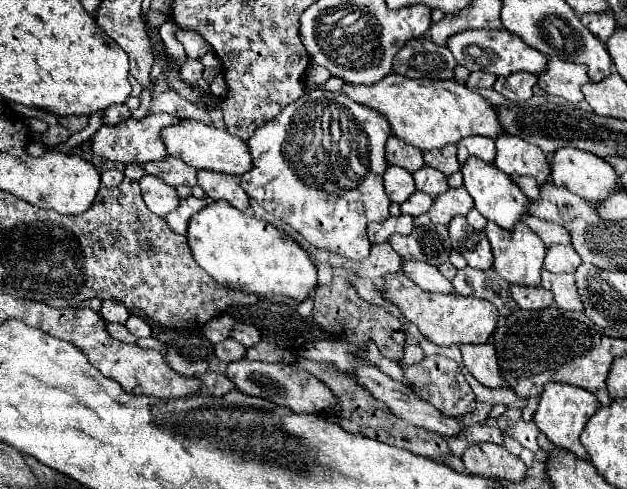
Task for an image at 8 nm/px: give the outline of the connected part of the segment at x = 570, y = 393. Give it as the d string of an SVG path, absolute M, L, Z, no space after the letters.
M548 382L544 386L544 392L540 394L540 402L534 414L534 422L540 428L540 432L544 432L548 436L548 440L552 440L558 448L564 448L572 454L576 454L578 458L586 458L586 450L580 444L580 432L586 426L586 422L590 420L590 416L598 410L598 400L594 394L590 394L584 388L572 386L572 384L560 384L560 382Z

